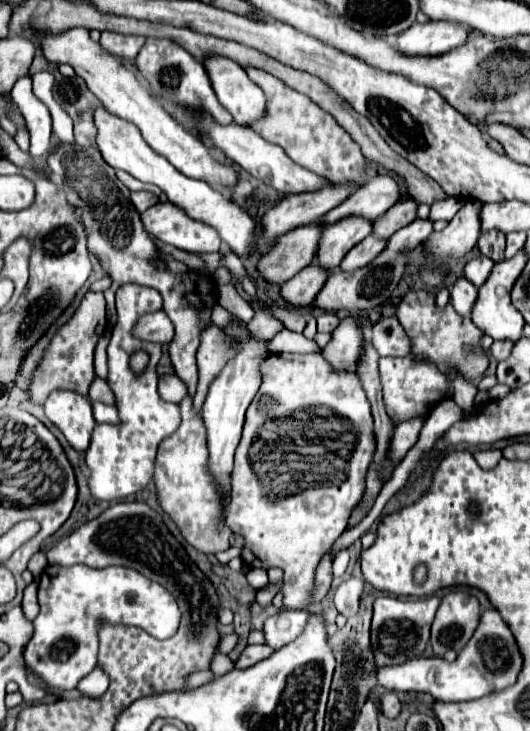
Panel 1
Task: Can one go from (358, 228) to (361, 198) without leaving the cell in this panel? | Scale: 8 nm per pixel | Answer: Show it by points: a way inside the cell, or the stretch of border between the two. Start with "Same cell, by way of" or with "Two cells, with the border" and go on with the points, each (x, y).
Two cells, with the border (324, 227), (328, 228), (331, 224), (334, 224), (335, 222), (341, 221), (342, 219), (351, 216), (363, 217), (364, 219), (369, 219), (373, 222)

